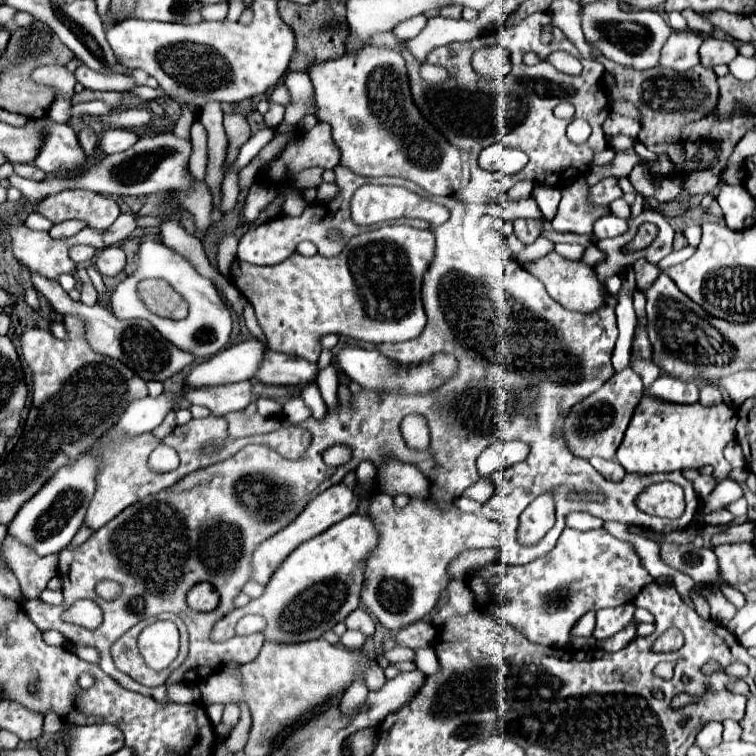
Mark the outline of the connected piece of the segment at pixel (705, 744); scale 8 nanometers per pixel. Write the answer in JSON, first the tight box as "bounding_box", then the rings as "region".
{"bounding_box":[696,722,722,750],"region":[[[712,722],[706,724],[700,734],[696,736],[696,744],[700,744],[700,748],[710,750],[712,746],[718,746],[722,742],[722,724],[720,722]]]}

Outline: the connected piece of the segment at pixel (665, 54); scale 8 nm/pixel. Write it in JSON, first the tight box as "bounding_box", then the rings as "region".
{"bounding_box":[660,32,702,70],"region":[[[672,32],[662,48],[660,66],[672,70],[688,70],[696,66],[700,62],[698,60],[700,40],[702,34],[698,32]]]}

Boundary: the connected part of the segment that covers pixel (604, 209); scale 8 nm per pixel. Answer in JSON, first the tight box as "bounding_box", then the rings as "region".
{"bounding_box":[551,176,610,234],"region":[[[584,176],[580,180],[570,180],[561,187],[562,198],[557,214],[551,221],[557,232],[585,234],[593,231],[593,225],[600,216],[610,214],[608,206],[592,206],[588,202],[588,184]]]}

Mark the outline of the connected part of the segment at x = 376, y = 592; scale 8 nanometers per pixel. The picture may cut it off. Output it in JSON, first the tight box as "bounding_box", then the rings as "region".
{"bounding_box":[360,494,510,630],"region":[[[376,494],[368,504],[368,514],[372,516],[372,522],[376,526],[378,544],[374,546],[374,550],[370,552],[370,556],[366,560],[364,586],[360,592],[360,600],[370,610],[370,614],[374,614],[378,618],[378,622],[382,626],[386,626],[388,630],[406,628],[412,622],[420,620],[422,616],[426,616],[434,608],[440,592],[446,588],[446,582],[448,582],[446,566],[462,550],[499,548],[500,562],[502,562],[500,550],[510,550],[510,546],[508,546],[510,536],[504,532],[504,528],[498,524],[498,521],[489,520],[480,514],[466,514],[466,512],[460,512],[458,508],[452,508],[452,512],[432,512],[432,508],[428,508],[426,500],[414,498],[414,500],[410,500],[410,504],[406,508],[396,510],[392,504],[392,496]]]}

